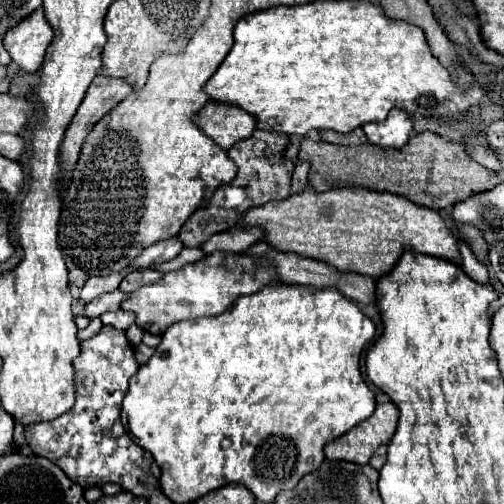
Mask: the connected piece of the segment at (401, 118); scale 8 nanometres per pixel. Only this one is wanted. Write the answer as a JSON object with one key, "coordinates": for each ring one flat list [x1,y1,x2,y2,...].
{"coordinates":[[391,110,385,122,371,122,363,126,367,140,379,148,403,148,413,132,411,116,403,110]]}

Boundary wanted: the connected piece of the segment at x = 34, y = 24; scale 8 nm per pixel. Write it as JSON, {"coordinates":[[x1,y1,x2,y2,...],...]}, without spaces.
{"coordinates":[[37,10,3,38,3,46,9,52,11,62,15,62,23,72,33,74,41,68,49,40,53,40,53,30,45,24,43,12]]}

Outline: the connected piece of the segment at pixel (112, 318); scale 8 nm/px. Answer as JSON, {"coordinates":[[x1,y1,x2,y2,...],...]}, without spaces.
{"coordinates":[[117,310,117,312,105,312,101,316,101,322,103,324,109,324,117,330,127,330,133,322,135,322,135,316,133,312,125,312,125,310]]}

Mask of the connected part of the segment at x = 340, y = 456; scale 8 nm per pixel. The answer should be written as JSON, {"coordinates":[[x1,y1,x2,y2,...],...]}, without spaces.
{"coordinates":[[393,402,379,404,375,412,353,426,343,436,331,440,325,446,327,460,345,460,355,464,367,464,379,444,387,444,397,428,399,410]]}

